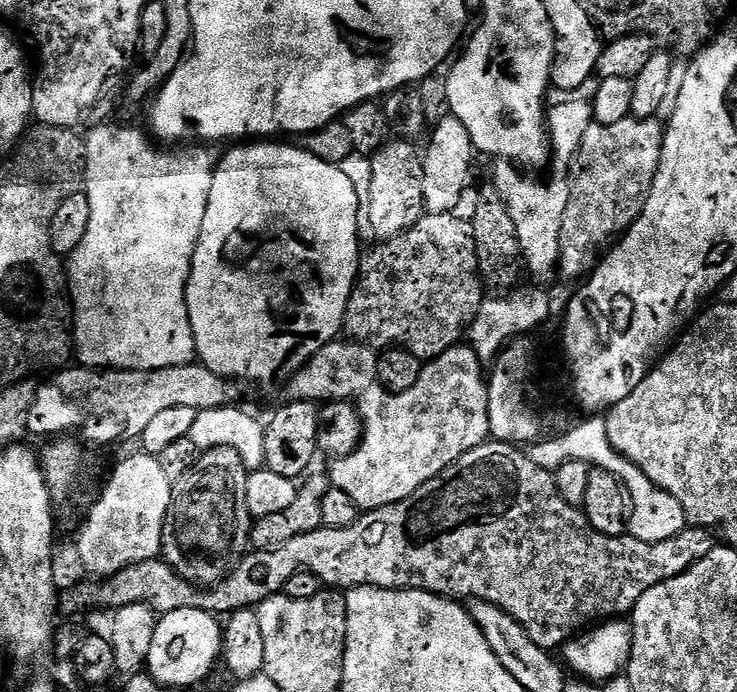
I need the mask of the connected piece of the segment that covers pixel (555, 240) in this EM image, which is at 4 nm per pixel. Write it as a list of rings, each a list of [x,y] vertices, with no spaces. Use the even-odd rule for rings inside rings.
[[[497,161],[492,170],[497,183],[516,184],[517,192],[507,195],[508,209],[516,218],[518,230],[518,242],[522,253],[523,263],[537,276],[544,280],[551,272],[555,273],[560,258],[560,231],[564,222],[564,215],[568,213],[570,197],[570,184],[566,179],[552,180],[549,184],[535,184],[532,180],[517,174],[513,163],[509,161]]]

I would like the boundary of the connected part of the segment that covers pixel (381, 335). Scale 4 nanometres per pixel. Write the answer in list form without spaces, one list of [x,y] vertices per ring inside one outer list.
[[[450,212],[426,214],[415,226],[401,236],[377,243],[371,250],[363,253],[360,262],[360,275],[356,277],[356,287],[353,288],[352,298],[348,303],[348,315],[344,318],[344,332],[357,344],[371,344],[377,350],[387,350],[393,346],[405,348],[407,352],[413,352],[421,362],[435,360],[442,353],[457,347],[465,339],[466,333],[478,314],[480,304],[486,299],[483,287],[485,288],[480,275],[480,255],[476,253],[476,235],[471,223],[462,218],[454,218]]]

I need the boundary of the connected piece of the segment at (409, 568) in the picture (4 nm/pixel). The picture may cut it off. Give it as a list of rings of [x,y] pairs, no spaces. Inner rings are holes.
[[[489,439],[487,442],[479,444],[474,450],[470,450],[462,458],[458,458],[458,462],[454,462],[449,468],[442,470],[442,474],[438,474],[438,478],[426,482],[426,486],[422,486],[417,492],[410,494],[410,498],[406,498],[397,504],[365,511],[360,519],[348,528],[326,528],[321,526],[310,534],[302,534],[298,538],[294,538],[284,548],[276,548],[273,552],[249,551],[240,565],[232,572],[232,575],[227,576],[220,584],[211,586],[194,585],[186,578],[182,578],[163,559],[157,558],[132,564],[129,568],[123,568],[121,572],[116,572],[113,576],[101,579],[99,582],[74,585],[65,596],[63,593],[59,597],[58,608],[61,613],[64,613],[80,612],[83,608],[100,607],[115,610],[125,608],[131,604],[147,604],[157,614],[182,610],[183,608],[200,608],[203,612],[213,614],[221,614],[220,612],[231,614],[243,608],[255,609],[266,598],[283,593],[286,582],[290,581],[290,578],[293,578],[294,575],[299,572],[312,572],[320,578],[321,585],[332,590],[351,590],[366,587],[421,588],[423,592],[432,592],[436,596],[447,596],[457,602],[485,600],[494,606],[498,606],[506,614],[513,616],[534,638],[534,642],[538,642],[543,648],[556,650],[567,644],[577,634],[583,633],[601,622],[607,622],[613,618],[627,617],[638,602],[638,598],[642,598],[642,594],[646,594],[646,590],[650,590],[654,586],[658,586],[662,582],[690,570],[690,566],[694,566],[702,558],[706,558],[706,554],[710,554],[710,550],[714,546],[713,533],[709,529],[699,526],[686,526],[674,538],[670,538],[666,542],[654,542],[653,544],[642,542],[630,534],[622,536],[602,534],[598,530],[594,530],[594,526],[590,526],[590,522],[584,517],[581,509],[570,506],[566,502],[566,498],[562,498],[562,494],[556,485],[555,475],[551,471],[547,472],[547,470],[549,470],[547,467],[541,466],[532,459],[527,451],[521,450],[517,445],[503,444],[501,440]]]

